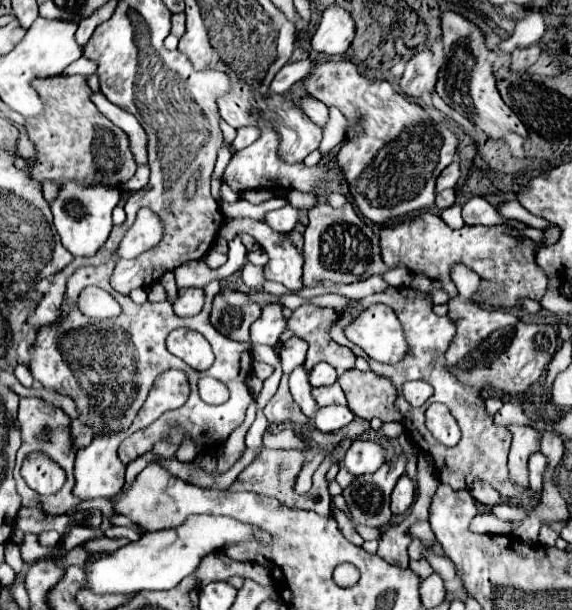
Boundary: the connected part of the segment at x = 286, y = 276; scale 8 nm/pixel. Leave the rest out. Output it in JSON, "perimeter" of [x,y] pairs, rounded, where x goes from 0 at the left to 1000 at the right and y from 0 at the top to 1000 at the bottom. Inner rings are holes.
{"perimeter":[[[423,357],[416,361],[416,377],[409,380],[430,380],[451,393],[458,410],[469,416],[469,433],[462,436],[465,459],[497,466],[507,479],[521,479],[531,472],[528,466],[528,423],[517,413],[517,407],[497,390],[497,384],[479,380],[472,370],[465,370],[455,361]]]}

